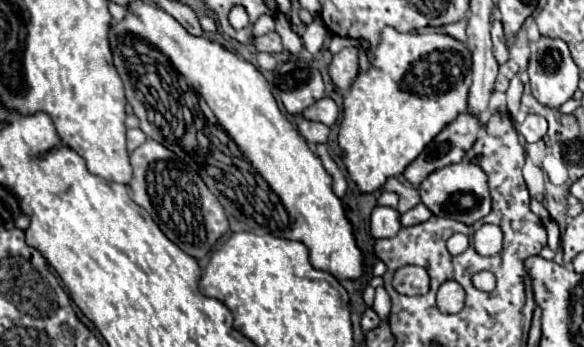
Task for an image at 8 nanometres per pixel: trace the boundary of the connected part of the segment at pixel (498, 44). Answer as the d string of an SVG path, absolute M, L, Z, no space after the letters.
M499 20L493 22L491 38L493 38L493 56L495 56L495 60L499 64L505 64L509 60L509 44L507 44L507 36L503 32L503 24Z

